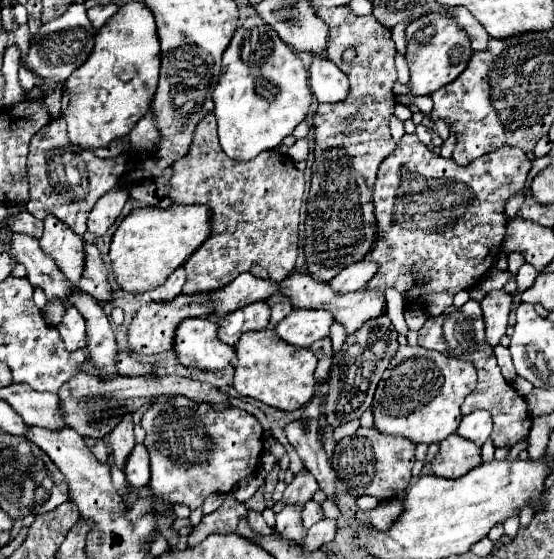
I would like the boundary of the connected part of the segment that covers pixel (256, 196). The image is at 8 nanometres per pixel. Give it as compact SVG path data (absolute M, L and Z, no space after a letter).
M208 112L194 130L194 142L184 158L174 162L170 200L174 204L204 204L210 208L210 236L186 260L186 294L226 286L238 274L262 266L274 282L290 276L298 260L298 224L304 194L304 174L280 150L264 150L250 162L226 158L218 144L216 118Z

